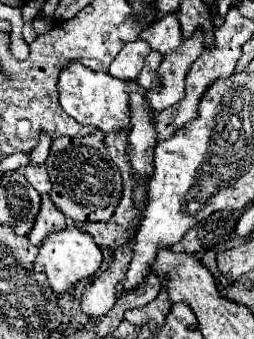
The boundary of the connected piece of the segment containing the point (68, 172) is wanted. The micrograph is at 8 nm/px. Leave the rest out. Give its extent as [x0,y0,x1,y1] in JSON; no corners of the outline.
[46,131,122,223]

